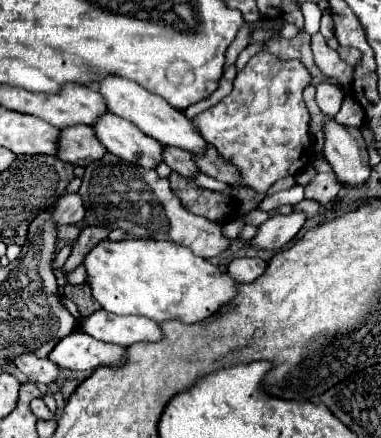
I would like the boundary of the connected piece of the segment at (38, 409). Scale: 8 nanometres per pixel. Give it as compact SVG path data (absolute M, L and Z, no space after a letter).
M35 398L35 400L31 402L31 410L33 410L33 414L35 414L39 420L53 420L53 418L55 418L55 414L45 406L45 402L43 402L41 398Z

